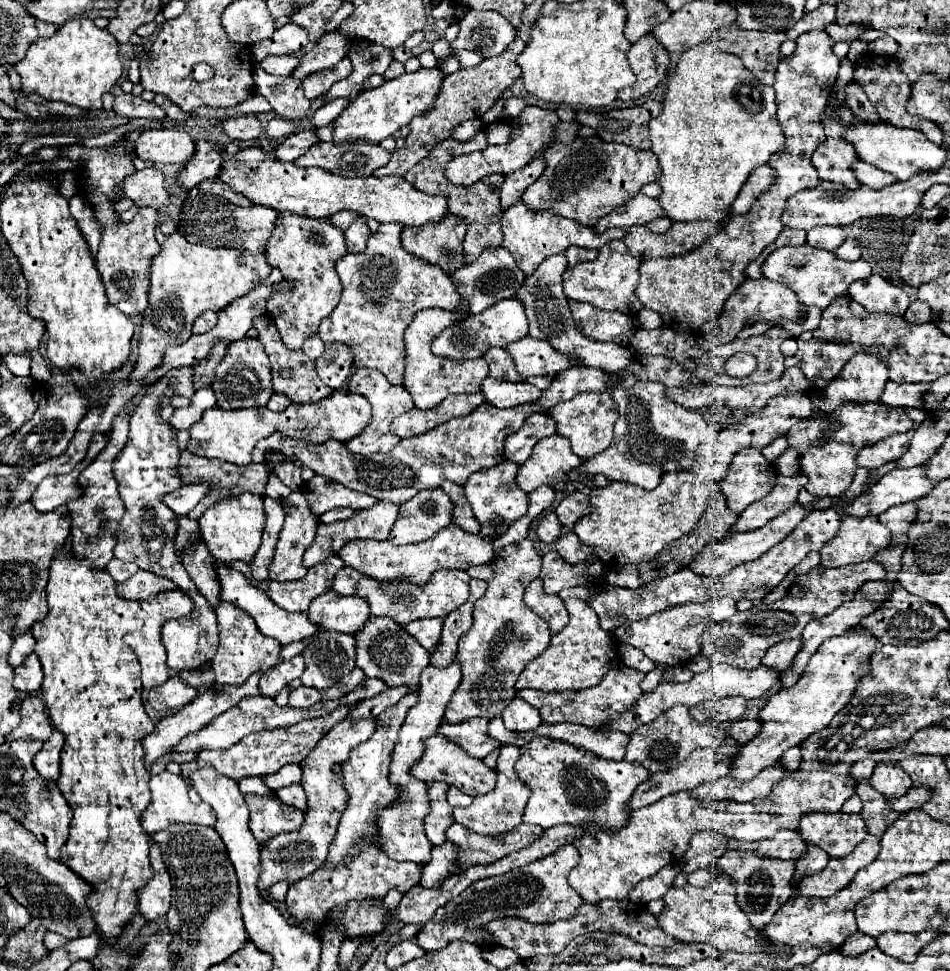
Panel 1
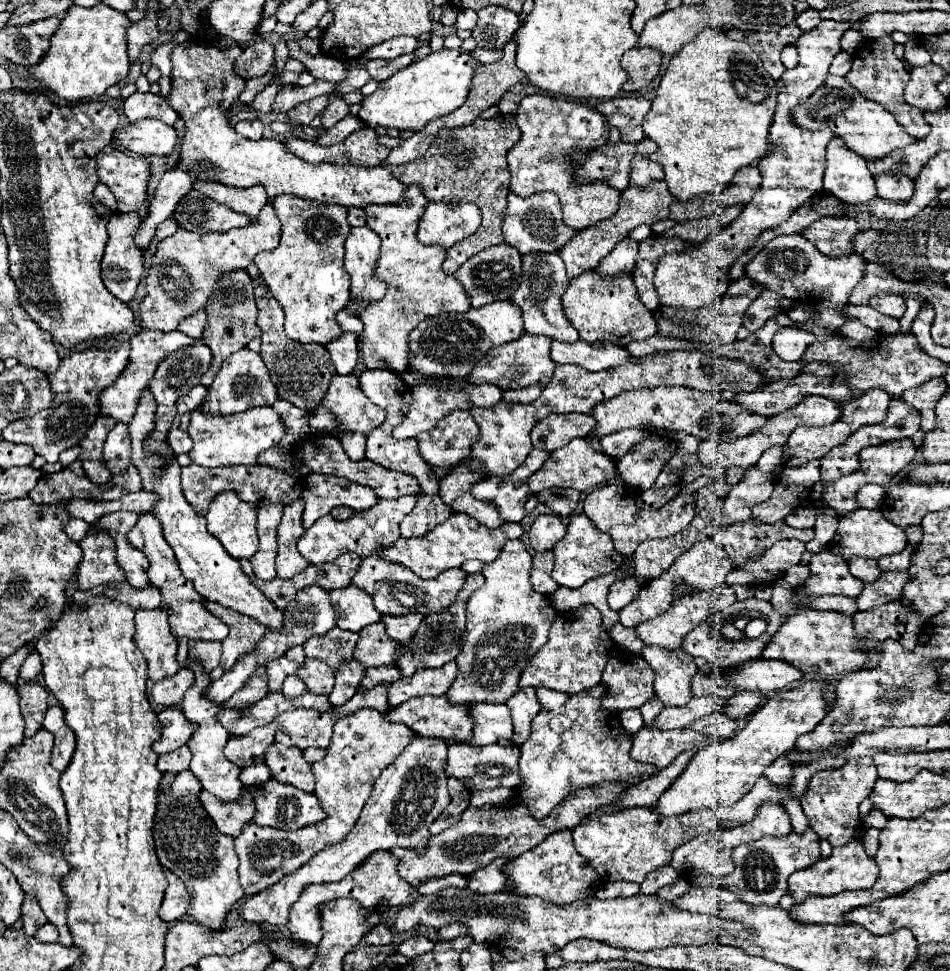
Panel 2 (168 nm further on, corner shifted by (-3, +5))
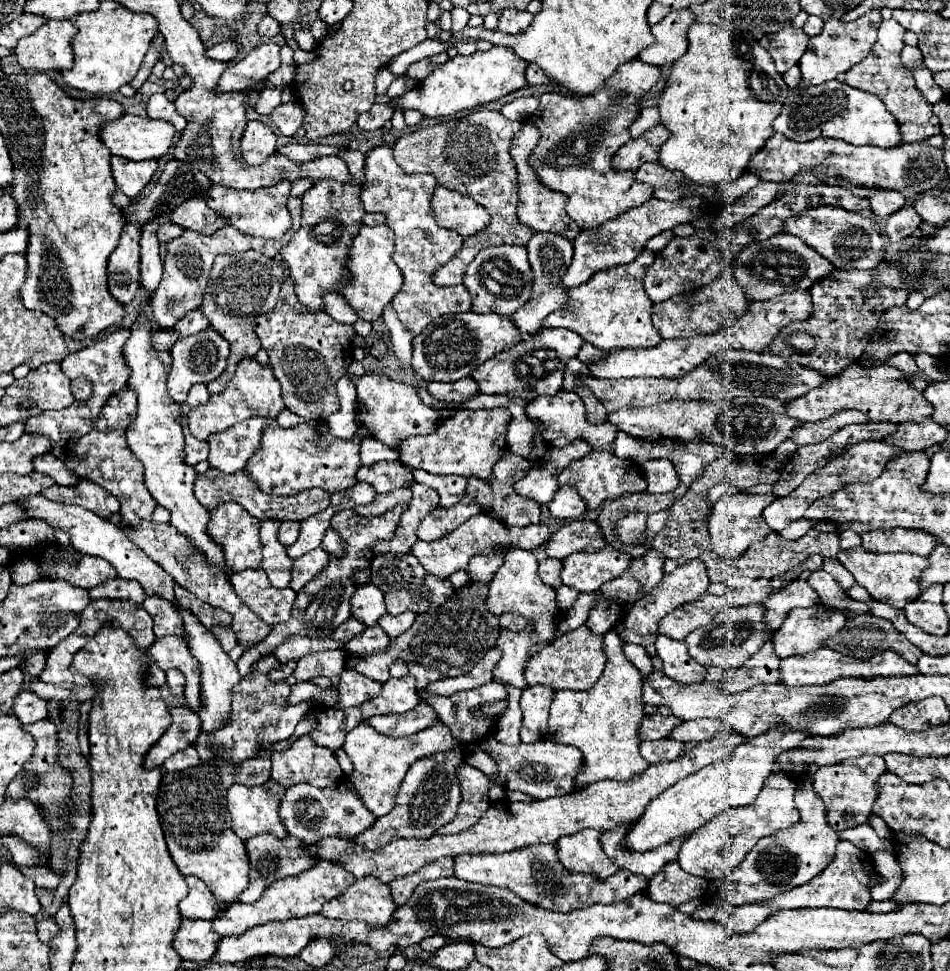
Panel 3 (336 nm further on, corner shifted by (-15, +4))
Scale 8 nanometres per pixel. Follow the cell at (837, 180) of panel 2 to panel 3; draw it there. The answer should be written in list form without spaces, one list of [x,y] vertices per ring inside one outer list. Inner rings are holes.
[[[871,189],[869,203],[871,203],[873,215],[889,217],[891,213],[899,211],[905,205],[905,197],[903,193],[891,191],[891,189]]]

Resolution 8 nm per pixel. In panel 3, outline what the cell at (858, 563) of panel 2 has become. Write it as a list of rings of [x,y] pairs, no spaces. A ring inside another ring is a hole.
[[[853,547],[847,551],[839,551],[837,559],[845,565],[849,573],[853,573],[855,581],[869,591],[869,595],[877,601],[889,603],[893,607],[903,609],[905,603],[917,599],[921,595],[919,591],[919,575],[929,565],[927,557],[919,555],[907,555],[907,553],[889,553],[889,555],[875,555],[867,553],[863,547]]]

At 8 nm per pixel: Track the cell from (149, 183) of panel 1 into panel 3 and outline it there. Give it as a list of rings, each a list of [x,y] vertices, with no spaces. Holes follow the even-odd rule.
[[[111,157],[111,169],[117,187],[129,197],[135,199],[143,187],[151,181],[153,173],[157,171],[157,161],[127,161],[125,157]]]

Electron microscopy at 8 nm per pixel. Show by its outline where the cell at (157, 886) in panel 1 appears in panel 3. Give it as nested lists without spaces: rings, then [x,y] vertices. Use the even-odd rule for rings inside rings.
[[[185,877],[189,885],[189,893],[185,899],[179,901],[181,917],[191,919],[215,919],[219,913],[219,901],[213,897],[213,893],[207,889],[207,885],[199,877]]]

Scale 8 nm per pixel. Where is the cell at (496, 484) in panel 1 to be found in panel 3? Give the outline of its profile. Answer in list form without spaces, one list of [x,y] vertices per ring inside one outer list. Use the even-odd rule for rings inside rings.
[[[575,439],[567,447],[549,447],[545,457],[541,457],[529,471],[527,475],[513,485],[515,493],[527,499],[537,501],[541,507],[547,505],[553,495],[557,493],[557,475],[565,469],[575,459],[585,457],[591,451],[591,447],[583,439]]]

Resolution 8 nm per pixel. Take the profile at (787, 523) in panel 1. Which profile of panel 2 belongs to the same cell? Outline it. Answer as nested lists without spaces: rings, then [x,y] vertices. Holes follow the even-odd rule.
[[[711,540],[707,542],[699,542],[695,544],[689,552],[685,552],[683,556],[679,556],[679,560],[675,560],[675,564],[671,564],[671,568],[663,570],[655,580],[649,580],[639,594],[631,600],[631,604],[627,604],[621,614],[619,614],[619,622],[627,628],[637,628],[641,622],[651,620],[663,612],[667,612],[667,608],[671,606],[675,592],[679,588],[693,588],[697,592],[703,590],[711,590],[723,584],[727,572],[731,570],[731,560],[727,560],[727,554],[723,552],[723,548],[717,548]]]

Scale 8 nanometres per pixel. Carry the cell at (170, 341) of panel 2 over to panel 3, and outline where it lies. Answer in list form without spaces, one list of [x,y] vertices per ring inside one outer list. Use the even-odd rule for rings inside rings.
[[[157,329],[151,333],[151,345],[159,351],[169,351],[171,345],[181,339],[181,335],[177,331],[163,331],[163,329]]]

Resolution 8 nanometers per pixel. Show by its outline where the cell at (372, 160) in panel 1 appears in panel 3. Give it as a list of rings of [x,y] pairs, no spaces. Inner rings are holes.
[[[287,143],[279,149],[279,153],[283,153],[285,157],[289,157],[291,161],[313,161],[325,155],[339,155],[341,149],[339,147],[331,147],[331,145],[301,145],[301,143]]]

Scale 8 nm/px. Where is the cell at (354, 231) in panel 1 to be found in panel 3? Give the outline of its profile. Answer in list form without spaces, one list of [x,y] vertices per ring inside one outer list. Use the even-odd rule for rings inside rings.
[[[379,225],[379,227],[361,227],[361,231],[351,243],[349,271],[353,273],[353,281],[351,287],[347,289],[349,295],[343,297],[357,311],[357,315],[369,323],[375,323],[381,317],[383,309],[391,303],[393,295],[403,285],[403,275],[393,261],[393,251],[395,251],[393,241],[395,241],[393,231],[387,225]]]

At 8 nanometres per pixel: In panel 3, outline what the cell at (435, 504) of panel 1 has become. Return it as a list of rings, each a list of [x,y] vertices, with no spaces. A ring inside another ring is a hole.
[[[463,497],[459,503],[455,503],[453,507],[445,509],[445,507],[435,507],[427,517],[423,517],[423,521],[419,523],[417,529],[417,537],[423,541],[435,541],[439,537],[445,537],[447,533],[451,533],[453,529],[457,529],[463,521],[467,521],[471,515],[481,513],[481,507],[471,499],[471,497]]]

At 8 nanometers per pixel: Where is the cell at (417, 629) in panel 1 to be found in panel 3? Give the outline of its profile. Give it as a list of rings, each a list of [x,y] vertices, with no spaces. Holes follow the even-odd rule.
[[[385,613],[381,619],[379,619],[379,627],[391,637],[391,639],[397,639],[401,633],[405,633],[417,619],[417,613],[401,613],[401,615],[389,615]]]

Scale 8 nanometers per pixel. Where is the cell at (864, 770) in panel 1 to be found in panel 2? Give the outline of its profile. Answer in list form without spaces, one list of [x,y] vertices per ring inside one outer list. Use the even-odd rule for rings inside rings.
[[[863,756],[863,758],[847,758],[845,764],[841,768],[833,768],[833,770],[823,770],[817,772],[809,784],[807,784],[807,792],[801,798],[803,804],[803,812],[807,816],[809,826],[825,840],[831,842],[831,846],[839,846],[839,844],[847,844],[851,840],[859,840],[859,802],[863,802],[875,782],[877,782],[877,768],[873,764],[873,758]]]

